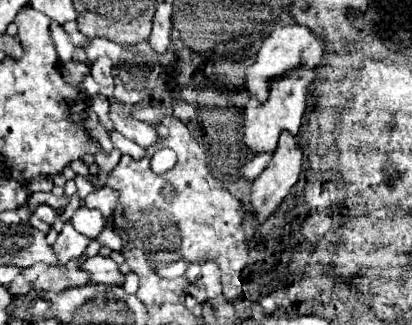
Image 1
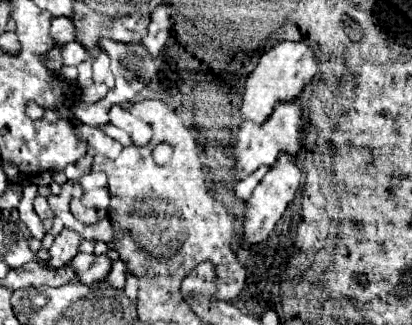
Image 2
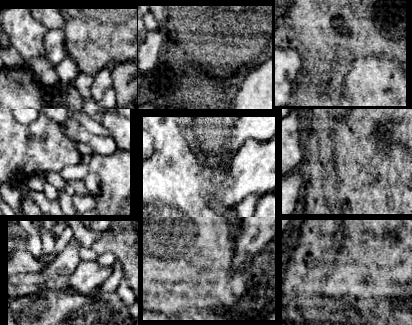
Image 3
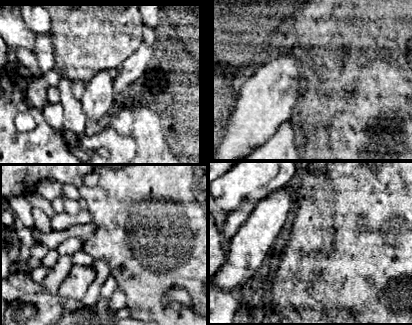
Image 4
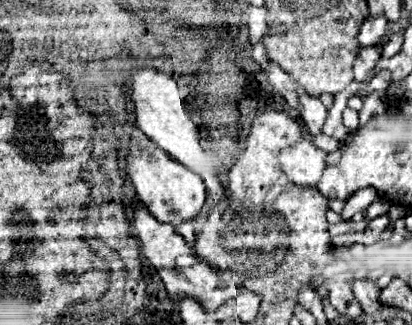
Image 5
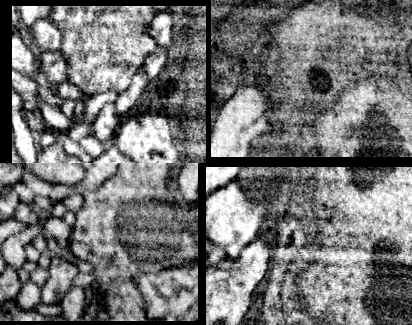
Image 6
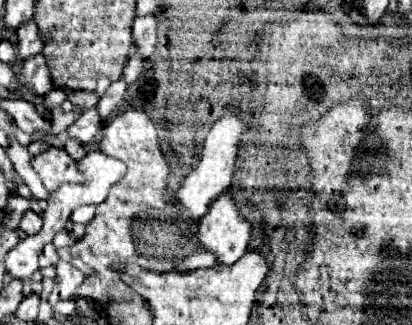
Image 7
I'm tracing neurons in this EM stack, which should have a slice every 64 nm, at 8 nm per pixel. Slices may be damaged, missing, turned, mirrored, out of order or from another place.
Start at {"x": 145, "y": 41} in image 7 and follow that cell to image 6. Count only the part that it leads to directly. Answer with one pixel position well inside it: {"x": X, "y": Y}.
{"x": 164, "y": 26}

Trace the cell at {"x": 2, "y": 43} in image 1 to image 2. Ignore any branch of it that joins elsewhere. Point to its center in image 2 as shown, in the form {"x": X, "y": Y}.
{"x": 9, "y": 42}

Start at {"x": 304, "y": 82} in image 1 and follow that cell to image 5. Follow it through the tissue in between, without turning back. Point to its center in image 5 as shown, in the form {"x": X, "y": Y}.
{"x": 173, "y": 193}

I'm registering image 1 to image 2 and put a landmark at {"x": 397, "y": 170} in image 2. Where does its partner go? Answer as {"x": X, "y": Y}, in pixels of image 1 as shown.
{"x": 396, "y": 162}

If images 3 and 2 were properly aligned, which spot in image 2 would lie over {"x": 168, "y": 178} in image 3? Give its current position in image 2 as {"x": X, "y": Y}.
{"x": 163, "y": 170}

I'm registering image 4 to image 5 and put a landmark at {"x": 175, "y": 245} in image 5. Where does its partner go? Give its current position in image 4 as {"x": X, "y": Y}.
{"x": 239, "y": 252}

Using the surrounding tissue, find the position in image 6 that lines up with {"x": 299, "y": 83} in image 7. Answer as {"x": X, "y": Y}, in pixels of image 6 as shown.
{"x": 304, "y": 77}

